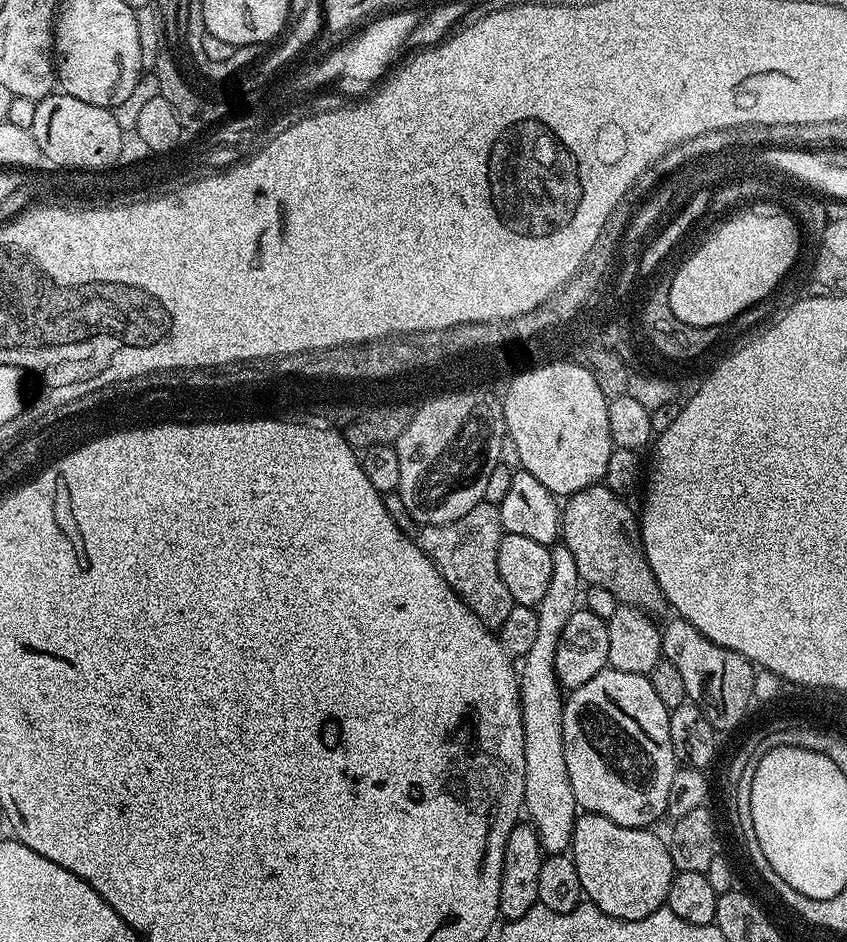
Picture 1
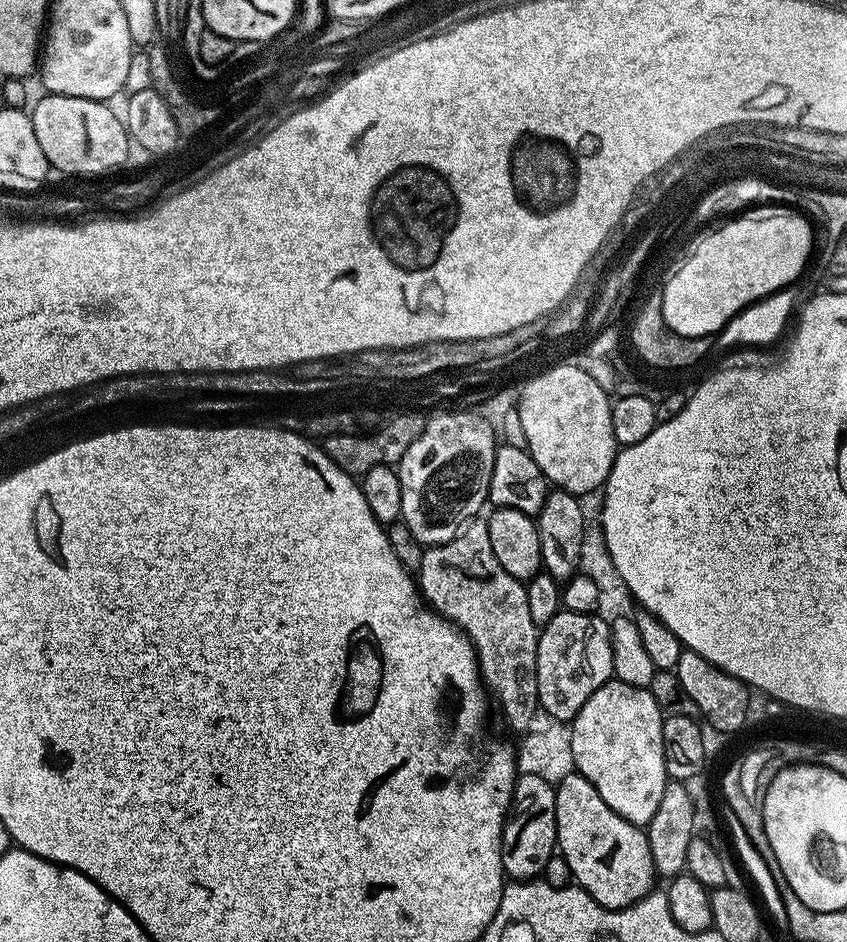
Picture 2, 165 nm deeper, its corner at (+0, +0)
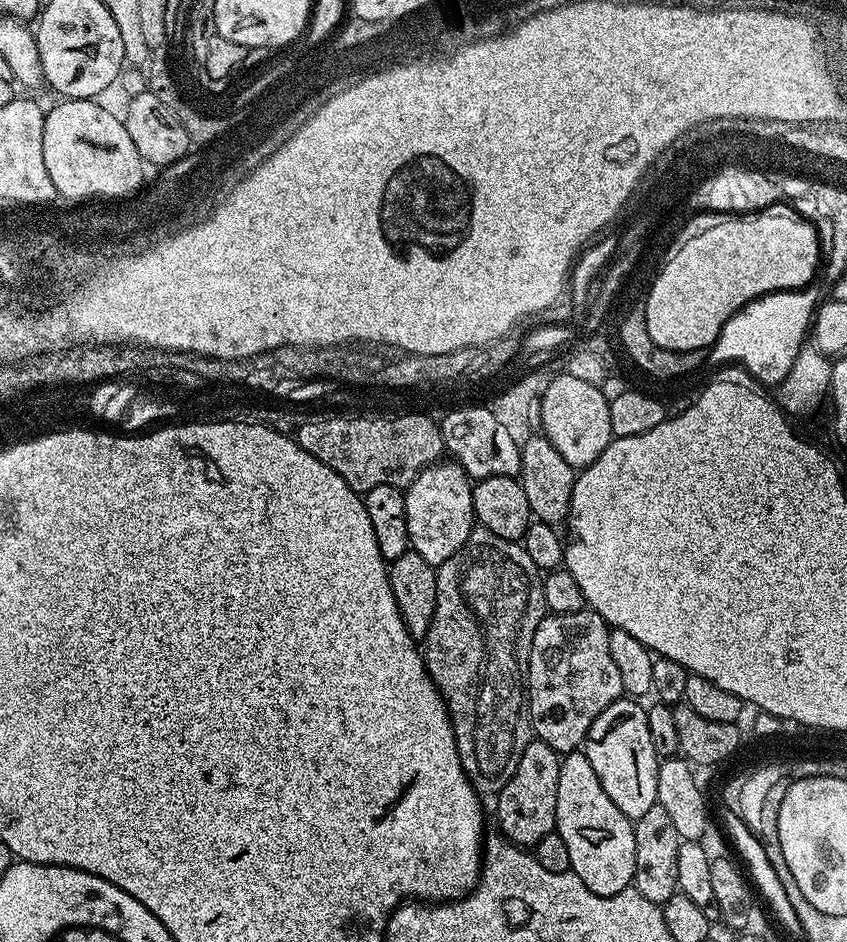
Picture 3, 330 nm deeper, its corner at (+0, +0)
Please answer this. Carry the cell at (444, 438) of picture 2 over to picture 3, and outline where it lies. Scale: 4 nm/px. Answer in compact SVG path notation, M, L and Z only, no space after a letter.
M437 462L422 469L404 492L410 548L429 564L446 562L466 542L474 527L473 481L455 462Z

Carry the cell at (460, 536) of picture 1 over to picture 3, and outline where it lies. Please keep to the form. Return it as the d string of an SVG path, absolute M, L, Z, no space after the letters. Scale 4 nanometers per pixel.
M476 526L473 527L472 533L466 538L463 546L450 558L446 558L446 562L442 562L436 568L436 576L437 604L426 637L428 649L425 647L422 655L425 664L428 666L428 675L435 680L437 688L443 695L444 705L448 707L448 716L452 719L452 729L458 746L458 754L465 772L468 773L468 779L476 787L477 792L485 797L492 798L500 793L506 786L506 782L510 782L514 770L518 770L522 750L526 750L526 746L532 743L534 739L532 719L528 717L528 655L530 654L530 646L534 642L534 630L538 630L538 626L546 615L542 572L541 569L537 568L536 563L530 559L530 554L526 554L523 543L498 538L490 530Z

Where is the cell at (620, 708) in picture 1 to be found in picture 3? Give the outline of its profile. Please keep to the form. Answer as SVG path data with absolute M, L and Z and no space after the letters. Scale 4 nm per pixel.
M621 698L606 706L606 710L602 710L598 718L594 718L588 737L582 745L586 758L590 758L590 766L594 766L594 774L598 774L598 782L602 782L602 790L610 794L610 802L614 802L614 806L618 806L618 810L622 810L622 814L626 814L633 822L642 818L642 814L646 814L646 810L656 804L658 766L661 762L661 757L654 750L654 742L650 742L648 713L645 705L640 704L643 703L636 698Z

